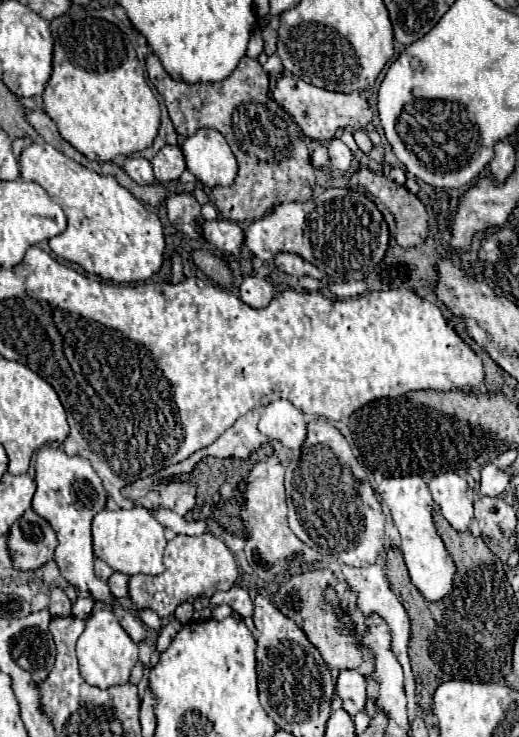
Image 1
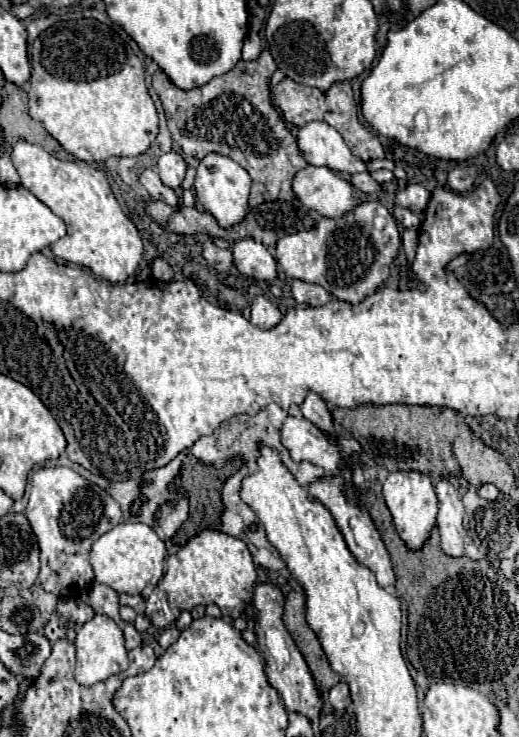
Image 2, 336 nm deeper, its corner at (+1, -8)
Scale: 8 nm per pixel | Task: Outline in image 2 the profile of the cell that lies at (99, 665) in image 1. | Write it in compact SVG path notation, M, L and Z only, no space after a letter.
M95 615L91 621L87 621L79 631L77 631L77 665L75 665L75 681L79 685L95 685L99 681L105 681L111 675L123 673L129 665L127 659L127 649L123 643L123 631L119 625L105 617L105 615Z

